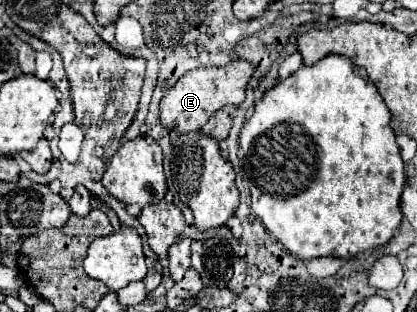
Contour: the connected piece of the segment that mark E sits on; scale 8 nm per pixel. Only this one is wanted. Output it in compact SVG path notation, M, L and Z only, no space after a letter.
M234 59L222 67L198 67L188 71L178 79L178 83L172 89L168 89L160 103L162 125L176 133L200 129L212 117L212 113L216 113L224 105L240 105L244 101L248 81L254 75L254 71L256 65L244 59Z

